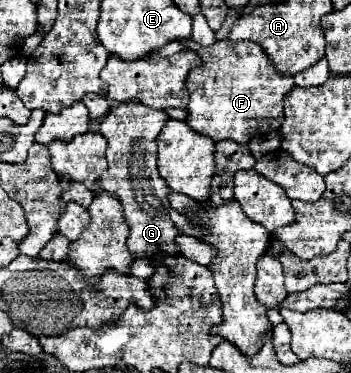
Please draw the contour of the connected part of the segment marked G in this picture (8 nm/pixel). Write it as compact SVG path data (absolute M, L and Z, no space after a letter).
M132 99L128 103L116 105L100 125L100 133L108 139L106 149L108 169L102 173L100 183L106 191L110 191L122 201L124 217L130 227L128 237L130 253L134 255L134 259L144 259L150 263L156 261L156 255L176 255L178 253L176 237L182 235L168 215L170 187L156 169L158 157L156 137L168 119L170 117L164 111L152 109Z

